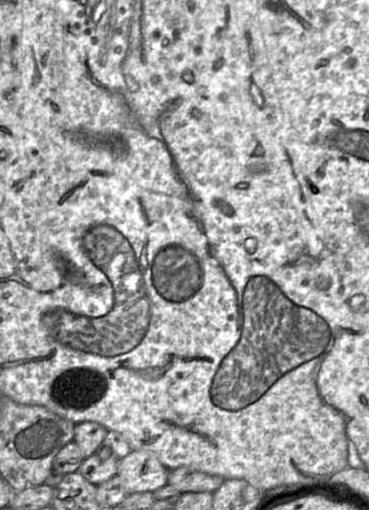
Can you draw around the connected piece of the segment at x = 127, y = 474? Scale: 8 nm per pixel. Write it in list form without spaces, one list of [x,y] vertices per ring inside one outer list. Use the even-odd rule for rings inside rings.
[[[131,451],[119,460],[117,477],[127,494],[155,492],[167,485],[169,471],[149,451]]]

